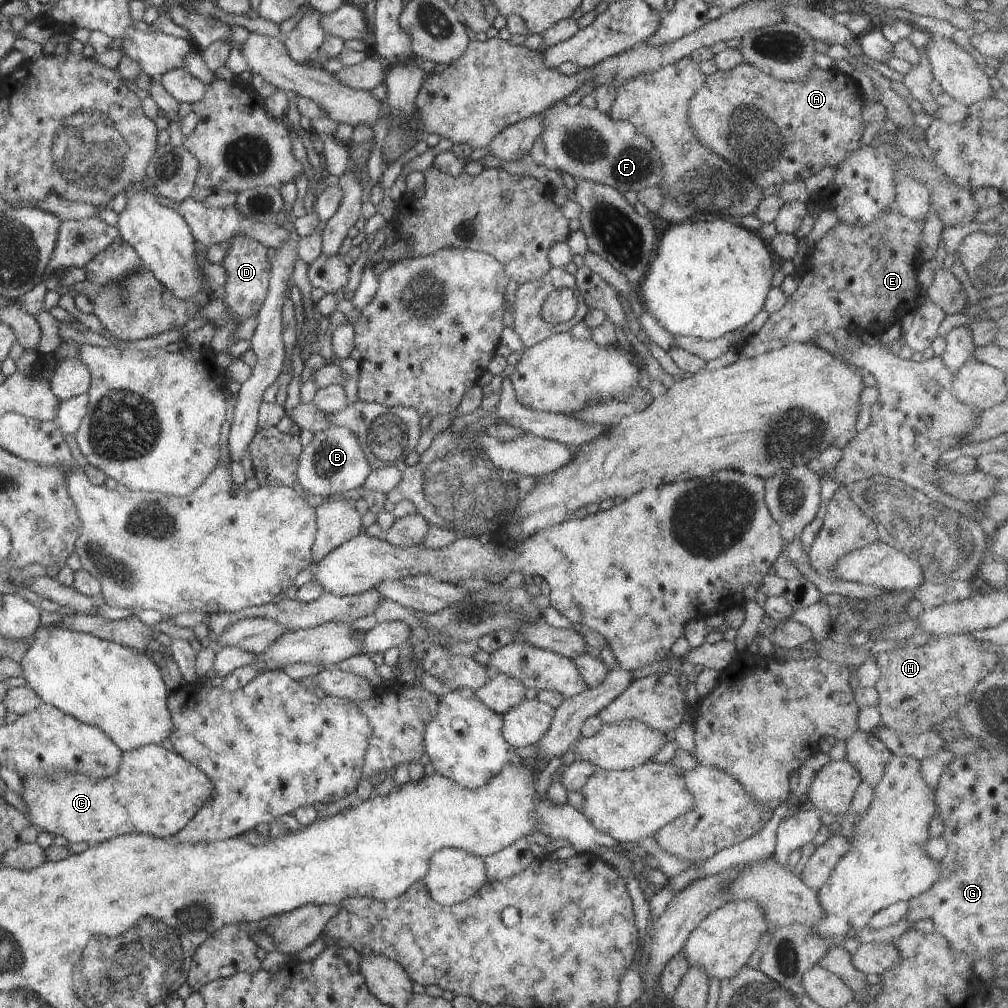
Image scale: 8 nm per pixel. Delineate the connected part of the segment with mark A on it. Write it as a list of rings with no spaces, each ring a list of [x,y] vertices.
[[[743,63],[737,68],[728,71],[717,71],[714,74],[707,76],[704,80],[702,89],[688,102],[688,124],[696,136],[696,140],[700,142],[704,148],[708,148],[718,154],[718,157],[732,163],[734,166],[743,171],[743,173],[758,184],[758,188],[768,188],[772,185],[783,183],[792,183],[795,181],[804,181],[810,176],[814,176],[826,167],[836,167],[842,164],[848,154],[852,154],[861,144],[861,138],[865,130],[865,123],[862,118],[864,92],[859,87],[858,82],[848,74],[842,74],[836,67],[832,70],[821,70],[820,68],[812,68],[810,76],[804,78],[802,82],[786,82],[786,80],[778,80],[772,76],[763,74],[754,66]]]

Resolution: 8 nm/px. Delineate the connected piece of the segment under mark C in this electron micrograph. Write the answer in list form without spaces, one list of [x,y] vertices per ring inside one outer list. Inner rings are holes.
[[[150,744],[142,746],[141,748],[136,748],[136,750],[130,750],[130,752],[123,752],[120,770],[110,778],[96,780],[96,778],[88,778],[88,776],[82,776],[82,774],[61,774],[54,776],[54,778],[57,778],[54,782],[50,782],[48,778],[42,778],[42,780],[40,780],[40,776],[30,776],[30,778],[26,778],[26,780],[21,780],[24,786],[22,800],[24,801],[24,804],[28,806],[28,812],[30,812],[29,822],[32,826],[38,828],[39,831],[48,832],[53,837],[63,836],[70,843],[87,842],[90,845],[101,844],[102,842],[120,837],[122,834],[138,835],[138,832],[140,832],[140,834],[142,834],[142,832],[144,832],[144,834],[152,834],[152,836],[156,836],[156,838],[174,837],[176,832],[183,830],[186,827],[186,824],[194,818],[196,812],[204,806],[204,803],[208,802],[208,800],[216,794],[214,784],[212,784],[210,778],[208,778],[202,770],[199,770],[196,766],[188,763],[167,745],[163,744]]]

